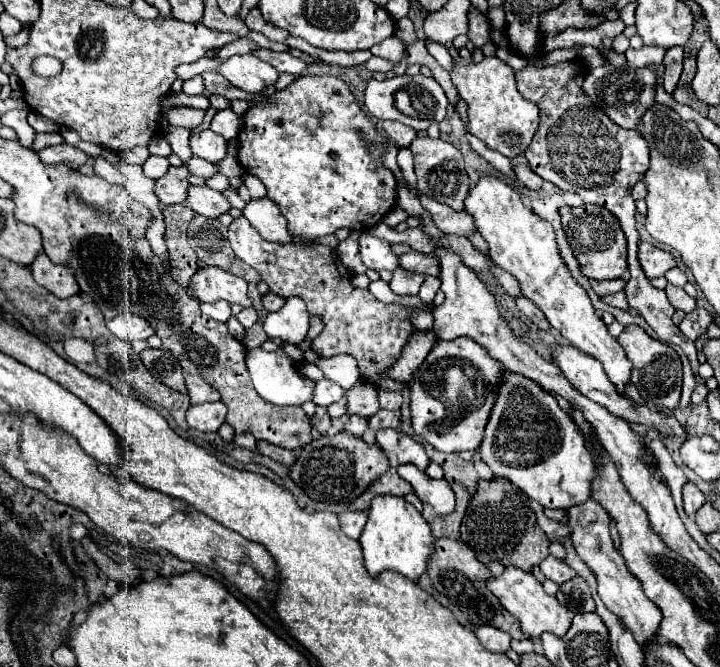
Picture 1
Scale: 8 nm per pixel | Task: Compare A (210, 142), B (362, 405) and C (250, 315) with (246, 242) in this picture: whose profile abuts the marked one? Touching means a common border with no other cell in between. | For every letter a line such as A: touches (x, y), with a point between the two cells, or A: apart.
A: apart
B: touches (371, 380)
C: apart

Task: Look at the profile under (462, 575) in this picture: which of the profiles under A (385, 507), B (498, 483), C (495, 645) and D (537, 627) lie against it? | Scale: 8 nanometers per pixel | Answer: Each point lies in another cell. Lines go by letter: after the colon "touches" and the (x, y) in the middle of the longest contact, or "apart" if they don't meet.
A: touches (429, 555)
B: touches (472, 550)
C: touches (496, 627)
D: touches (504, 608)

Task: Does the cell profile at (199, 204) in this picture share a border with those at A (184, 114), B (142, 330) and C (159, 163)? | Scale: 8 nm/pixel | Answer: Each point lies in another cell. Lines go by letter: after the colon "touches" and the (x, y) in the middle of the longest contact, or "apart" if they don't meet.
A: apart
B: apart
C: apart

